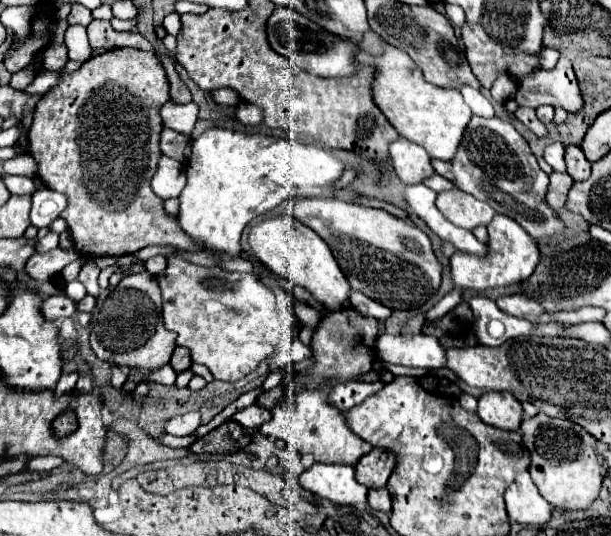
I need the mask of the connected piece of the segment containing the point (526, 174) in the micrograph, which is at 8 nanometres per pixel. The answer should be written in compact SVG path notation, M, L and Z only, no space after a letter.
M474 115L464 131L456 155L450 161L432 159L432 167L438 175L450 179L462 191L490 203L496 213L518 221L534 239L558 235L564 229L562 221L552 209L548 209L544 201L548 175L538 167L538 161L526 139L512 127L510 121L498 117L484 119Z

